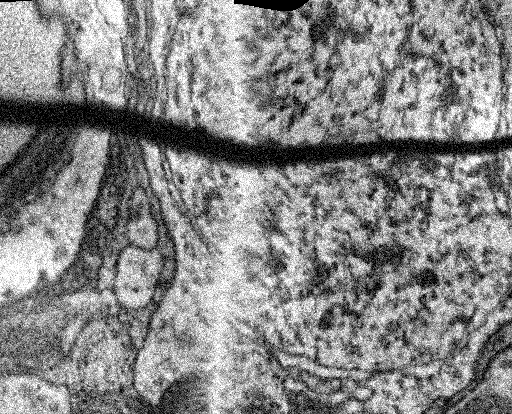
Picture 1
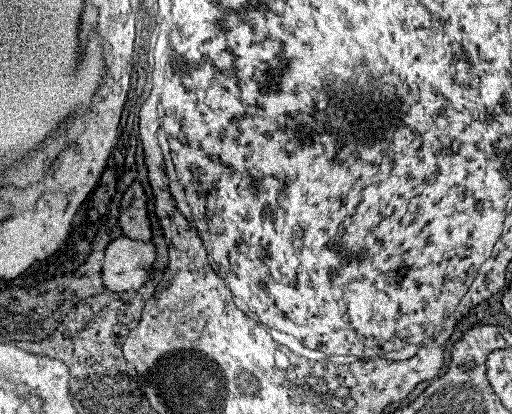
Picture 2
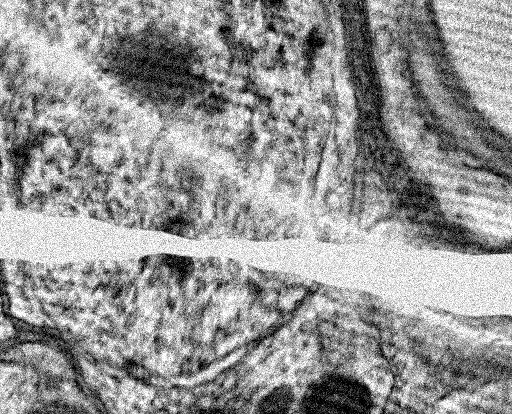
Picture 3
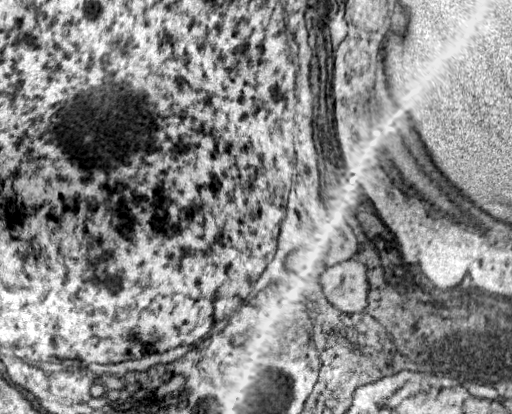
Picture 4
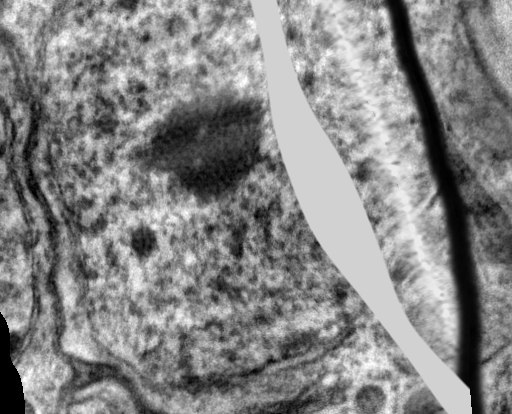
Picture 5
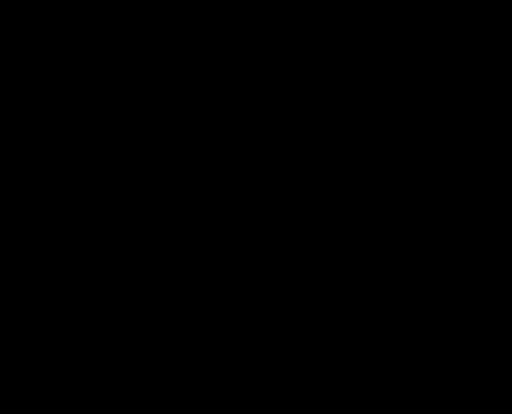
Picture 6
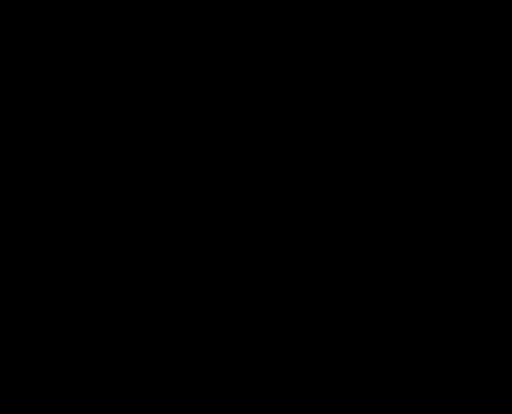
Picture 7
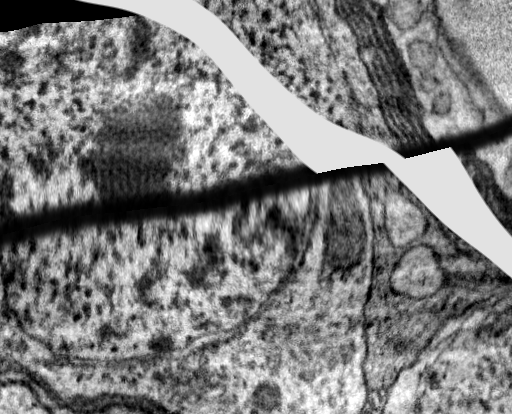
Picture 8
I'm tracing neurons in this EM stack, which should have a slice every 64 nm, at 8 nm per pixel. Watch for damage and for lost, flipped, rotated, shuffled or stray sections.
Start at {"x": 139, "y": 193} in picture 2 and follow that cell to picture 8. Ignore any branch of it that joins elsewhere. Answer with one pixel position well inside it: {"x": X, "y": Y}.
{"x": 405, "y": 223}

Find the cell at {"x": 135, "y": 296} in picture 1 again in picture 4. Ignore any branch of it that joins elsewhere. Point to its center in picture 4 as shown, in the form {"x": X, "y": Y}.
{"x": 347, "y": 283}

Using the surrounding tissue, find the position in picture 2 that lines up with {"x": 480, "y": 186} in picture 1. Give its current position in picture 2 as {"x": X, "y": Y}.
{"x": 491, "y": 174}

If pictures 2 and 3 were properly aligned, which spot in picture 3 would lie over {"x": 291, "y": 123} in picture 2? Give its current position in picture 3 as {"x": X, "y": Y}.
{"x": 220, "y": 92}

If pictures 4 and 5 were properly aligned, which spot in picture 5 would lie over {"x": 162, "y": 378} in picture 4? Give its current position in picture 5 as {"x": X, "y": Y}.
{"x": 311, "y": 378}

